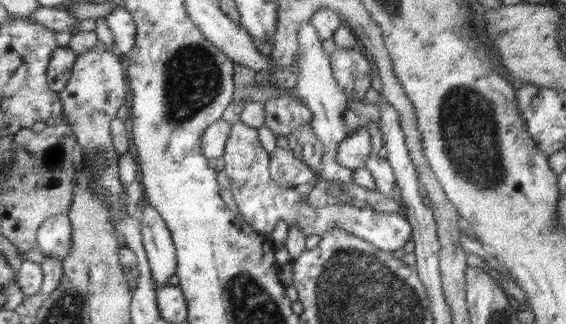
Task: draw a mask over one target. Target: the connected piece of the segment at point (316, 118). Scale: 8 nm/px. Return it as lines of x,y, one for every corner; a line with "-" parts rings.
304,24
304,28
300,28
298,34
301,57
299,58
300,80
297,80
296,93
305,100
305,104
312,110
313,119
309,123
313,126
316,136
323,142
325,158
322,177
325,178
326,186
333,191
336,189
347,191
347,188
353,183
352,168
341,165
341,162
337,160
337,152
340,142
352,136
352,133
359,128
358,117
348,104
350,99
339,88
331,65
331,55
322,48
319,32
312,24

